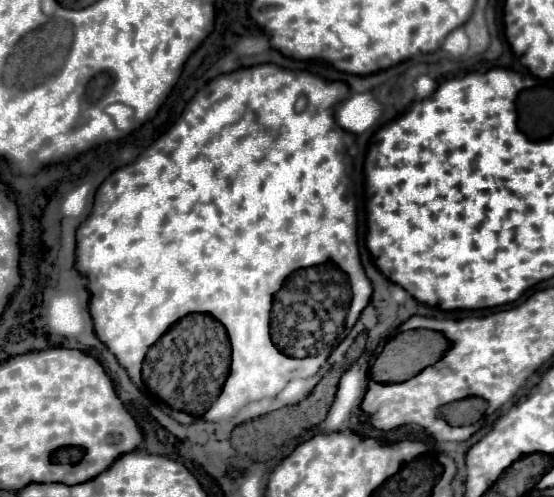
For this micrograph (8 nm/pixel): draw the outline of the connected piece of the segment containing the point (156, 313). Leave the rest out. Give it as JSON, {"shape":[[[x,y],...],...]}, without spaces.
{"shape":[[[274,63],[256,65],[256,67],[248,67],[248,69],[238,69],[234,73],[222,74],[209,81],[194,95],[194,99],[188,103],[186,111],[183,111],[179,119],[146,149],[146,153],[142,157],[138,157],[134,163],[114,171],[100,185],[100,189],[96,191],[96,197],[94,197],[94,207],[92,207],[90,217],[76,231],[76,269],[80,275],[84,275],[88,279],[88,291],[90,291],[88,309],[90,309],[90,317],[94,323],[94,333],[108,347],[108,351],[118,359],[120,367],[126,369],[128,377],[134,381],[138,388],[146,388],[140,379],[140,367],[142,367],[142,359],[145,359],[148,347],[154,345],[172,323],[176,323],[178,319],[182,319],[184,315],[190,315],[190,313],[210,313],[214,319],[218,319],[226,327],[228,339],[232,345],[230,375],[228,375],[216,403],[204,413],[206,421],[212,421],[212,423],[228,421],[228,419],[236,417],[248,403],[260,401],[264,397],[276,397],[286,387],[286,383],[290,379],[314,377],[318,373],[318,369],[324,365],[324,361],[328,359],[328,355],[316,355],[316,357],[306,357],[306,359],[286,357],[274,347],[274,343],[270,339],[272,297],[282,287],[284,279],[298,269],[314,267],[314,265],[320,265],[326,261],[336,263],[348,275],[350,289],[352,289],[350,307],[354,307],[354,309],[348,309],[346,323],[350,323],[350,320],[358,320],[361,311],[370,301],[372,285],[370,285],[370,281],[364,275],[364,269],[360,265],[358,243],[356,243],[354,203],[346,197],[348,195],[348,177],[344,173],[344,161],[348,157],[350,167],[352,167],[352,160],[347,149],[348,145],[352,145],[354,135],[340,129],[340,125],[334,121],[334,107],[340,101],[344,101],[348,95],[350,95],[350,89],[346,83],[340,83],[340,81],[328,83],[316,75],[310,75],[310,73],[292,73],[292,71],[280,69]]]}

